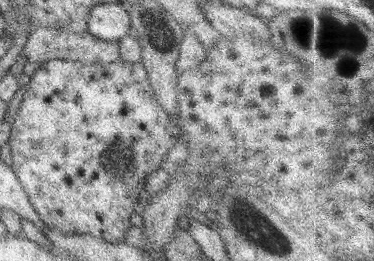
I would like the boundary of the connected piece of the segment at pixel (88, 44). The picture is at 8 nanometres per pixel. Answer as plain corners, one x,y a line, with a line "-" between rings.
35,28
27,40
19,56
25,57
25,62
44,63
51,59
63,59
66,61
77,61
87,64
109,64
119,61
119,41
105,41
85,31
69,31
63,28

